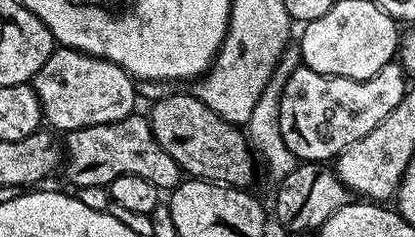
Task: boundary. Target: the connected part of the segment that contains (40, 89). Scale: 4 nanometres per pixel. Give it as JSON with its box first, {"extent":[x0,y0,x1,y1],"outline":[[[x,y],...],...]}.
{"extent":[30,47,137,134],"outline":[[[56,47],[55,52],[45,58],[45,66],[37,70],[30,85],[39,99],[44,121],[51,123],[50,127],[59,134],[85,126],[121,122],[121,118],[136,111],[137,84],[124,68],[72,48]]]}

